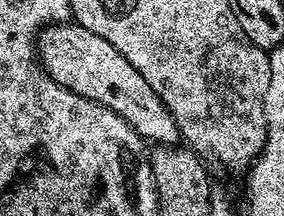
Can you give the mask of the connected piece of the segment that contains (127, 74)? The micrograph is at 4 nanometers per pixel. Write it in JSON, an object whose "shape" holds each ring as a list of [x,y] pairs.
{"shape":[[[49,23],[36,38],[36,55],[44,73],[50,75],[54,83],[74,91],[74,95],[105,105],[119,117],[124,117],[141,139],[150,143],[158,141],[157,144],[166,147],[175,146],[181,140],[174,115],[170,115],[166,103],[158,99],[154,87],[150,87],[150,83],[138,75],[130,59],[106,43],[102,35],[94,35],[94,31],[75,23]]]}

